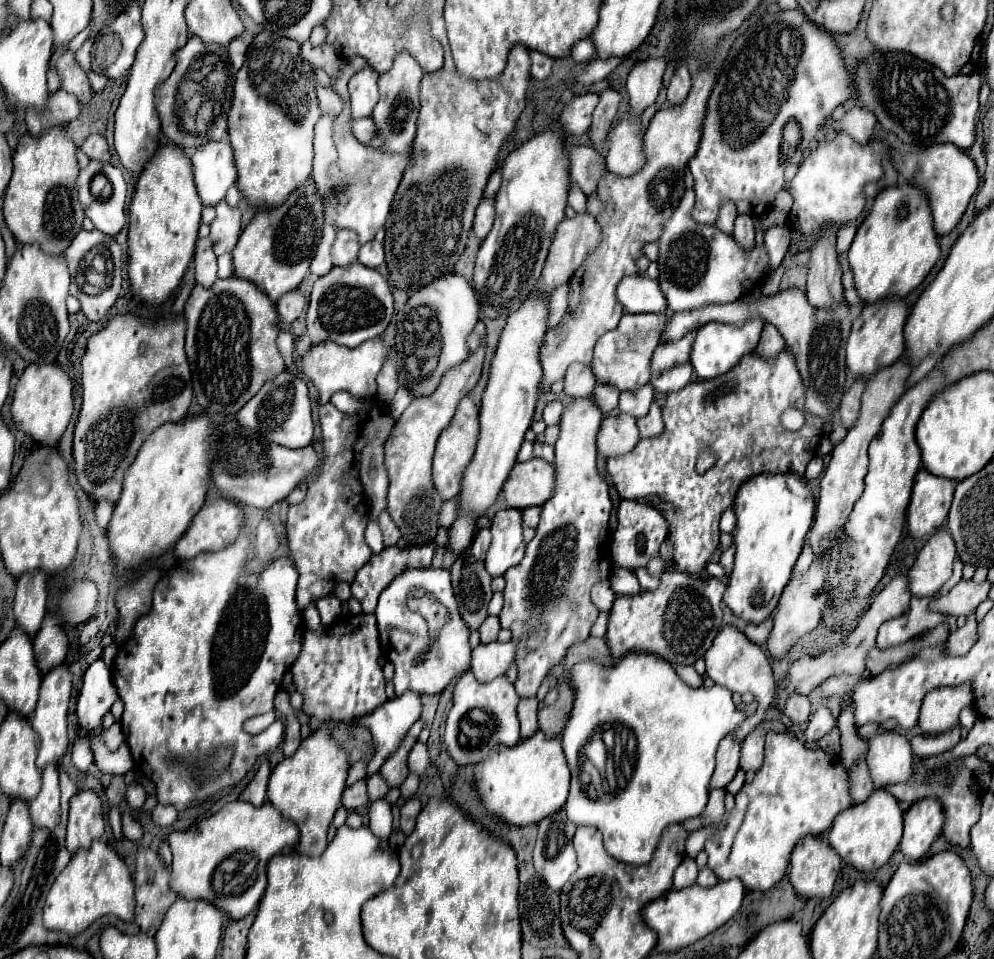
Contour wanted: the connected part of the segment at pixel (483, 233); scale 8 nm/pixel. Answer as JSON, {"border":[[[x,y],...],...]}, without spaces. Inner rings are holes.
{"border":[[[486,198],[476,208],[476,218],[474,218],[474,228],[472,228],[478,240],[484,240],[488,236],[492,224],[494,224],[494,200]]]}

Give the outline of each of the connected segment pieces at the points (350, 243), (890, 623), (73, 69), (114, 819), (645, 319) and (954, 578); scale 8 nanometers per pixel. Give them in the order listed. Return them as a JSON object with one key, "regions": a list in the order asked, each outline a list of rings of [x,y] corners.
{"regions":[[[[338,230],[336,240],[332,244],[332,262],[334,266],[350,266],[356,262],[360,250],[358,236],[352,230]]],[[[912,596],[910,600],[910,614],[908,616],[898,616],[894,620],[886,620],[880,630],[878,630],[878,640],[876,646],[880,650],[886,650],[890,646],[898,646],[910,638],[918,638],[920,634],[936,628],[940,622],[948,620],[950,628],[956,628],[956,618],[954,616],[944,616],[928,610],[932,598],[916,598]]],[[[68,50],[64,56],[60,56],[60,80],[62,90],[74,94],[82,104],[88,104],[92,100],[92,88],[86,72],[78,66],[78,62],[72,58],[72,52]]],[[[112,806],[112,808],[110,808],[108,820],[110,820],[110,826],[112,826],[112,832],[114,832],[116,840],[124,840],[124,834],[122,834],[122,816],[120,816],[118,806]]],[[[624,314],[620,324],[596,342],[592,372],[600,384],[612,384],[618,390],[638,390],[650,382],[650,358],[660,344],[660,332],[666,326],[666,314]]],[[[956,558],[956,562],[954,562],[954,572],[952,572],[952,576],[950,576],[950,580],[942,586],[942,590],[936,594],[936,596],[942,596],[942,594],[946,594],[954,584],[958,584],[960,582],[960,578],[962,578],[962,562]]]]}

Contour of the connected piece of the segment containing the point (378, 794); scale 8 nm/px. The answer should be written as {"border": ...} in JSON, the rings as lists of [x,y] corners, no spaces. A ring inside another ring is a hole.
{"border":[[[372,776],[368,780],[368,796],[370,796],[370,802],[376,802],[376,800],[384,798],[386,792],[388,792],[388,786],[384,784],[384,780],[380,776]],[[374,782],[378,782],[378,784],[374,784]]]}

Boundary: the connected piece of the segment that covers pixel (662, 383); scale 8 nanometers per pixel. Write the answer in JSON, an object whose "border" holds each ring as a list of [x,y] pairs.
{"border":[[[686,362],[682,366],[674,366],[658,376],[652,378],[652,386],[658,390],[658,392],[674,392],[674,390],[680,390],[684,388],[688,382],[690,382],[690,376],[692,376],[692,366]]]}

